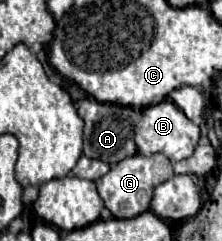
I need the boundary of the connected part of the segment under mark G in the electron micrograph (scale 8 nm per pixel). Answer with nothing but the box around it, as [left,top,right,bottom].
[96,154,174,218]

